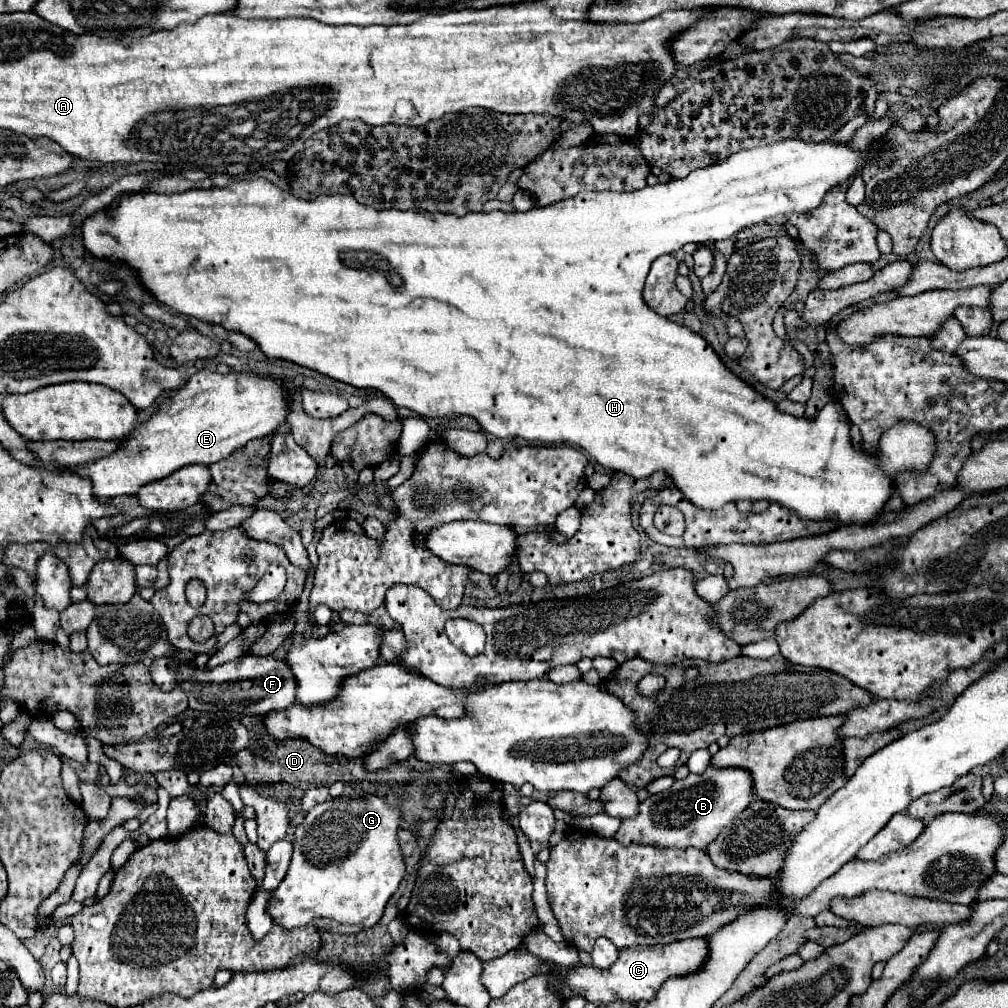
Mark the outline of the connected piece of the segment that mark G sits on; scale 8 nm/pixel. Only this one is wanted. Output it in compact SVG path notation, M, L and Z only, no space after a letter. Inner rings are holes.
M377 794L359 798L339 796L311 808L293 834L293 858L283 882L271 892L269 914L285 928L313 924L319 930L355 934L375 926L385 910L385 904L399 888L405 876L405 858L399 846L399 830L403 824L401 808L389 804Z

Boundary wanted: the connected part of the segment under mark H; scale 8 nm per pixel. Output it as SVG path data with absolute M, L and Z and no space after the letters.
M783 138L781 142L771 142L771 144L767 144L767 146L761 146L761 148L753 148L753 150L741 150L739 154L731 154L729 158L725 158L723 162L717 162L717 164L713 164L713 166L705 166L705 168L699 168L699 170L693 170L689 176L685 176L685 178L681 178L681 180L669 180L667 184L657 184L657 186L645 186L645 188L641 188L641 190L635 190L635 192L579 192L577 196L573 196L573 198L569 198L569 200L563 200L563 202L557 202L557 204L551 204L551 206L545 206L545 208L539 208L539 206L535 206L535 208L531 208L531 210L527 210L527 212L511 212L511 214L507 214L507 212L471 212L471 214L465 214L465 216L453 216L453 214L443 214L443 213L430 213L430 212L421 212L419 210L383 210L383 212L377 212L373 206L363 206L363 204L359 204L355 198L349 198L349 196L341 196L341 194L335 194L335 196L321 196L321 198L317 198L317 202L307 202L307 200L301 200L301 198L295 198L295 196L291 196L291 194L287 194L287 192L283 192L281 188L277 188L275 184L271 184L267 178L251 178L251 180L235 180L235 182L231 182L227 188L211 188L211 190L187 190L187 192L181 192L181 194L173 194L173 196L165 196L165 194L133 194L133 196L125 196L121 202L119 202L119 206L117 206L117 210L113 210L113 212L109 212L109 210L101 210L101 212L95 212L93 216L89 216L87 220L85 220L85 224L83 224L83 236L85 236L85 248L89 248L89 252L93 254L93 256L97 256L97 258L101 258L101 260L111 260L111 262L117 262L117 260L121 260L121 262L127 262L131 268L135 268L139 274L141 274L141 282L143 282L143 286L159 300L159 302L163 302L163 304L167 304L167 306L171 306L173 310L177 310L177 312L181 312L181 314L187 314L187 316L195 316L195 318L199 318L199 320L203 320L203 322L215 322L215 324L223 324L223 328L227 328L227 330L235 330L235 332L243 332L243 334L247 334L247 336L251 336L257 344L259 344L259 348L265 352L265 356L269 356L269 358L283 358L283 360L289 360L289 362L295 362L295 364L299 364L299 366L305 366L305 368L311 368L311 370L317 370L317 372L321 372L321 374L327 374L327 376L331 376L331 378L335 378L335 380L341 380L341 382L345 382L345 384L351 384L351 386L357 386L357 388L375 388L375 390L379 390L379 392L383 392L385 396L389 396L393 402L395 402L395 406L405 406L405 408L409 408L409 410L413 410L413 412L417 412L417 414L421 414L421 416L429 416L429 418L437 418L437 416L449 416L449 414L467 414L467 416L473 416L477 422L479 422L479 426L481 426L481 430L483 432L489 432L489 434L493 434L495 438L509 438L509 436L519 436L519 438L525 438L525 440L529 440L529 442L539 442L539 444L567 444L567 446L579 446L579 448L583 448L593 460L597 460L603 468L609 468L611 472L623 472L623 474L629 474L629 476L633 476L633 478L637 478L637 480L643 480L643 478L649 478L653 472L659 472L659 470L663 470L671 480L673 480L673 484L685 494L685 498L689 500L689 502L693 502L697 508L703 508L703 510L719 510L723 504L729 504L729 502L739 502L739 500L751 500L753 504L755 502L759 502L759 500L765 500L765 502L769 502L769 504L777 504L777 506L783 506L783 508L789 508L789 510L793 510L799 518L805 518L805 520L815 520L815 522L841 522L841 524L859 524L859 526L863 526L863 524L873 524L881 514L883 514L883 508L885 508L885 502L889 502L889 498L893 496L893 490L895 490L895 478L897 478L897 474L901 474L901 472L921 472L921 470L925 470L925 468L929 468L929 462L933 462L933 450L935 450L935 438L933 438L933 432L927 428L927 426L921 426L919 422L905 422L905 420L901 420L901 422L895 422L885 434L881 434L881 438L879 438L879 444L877 444L877 450L875 452L865 452L861 446L857 446L853 440L851 440L851 434L849 434L849 418L847 418L847 414L845 414L845 410L843 410L843 406L839 404L839 402L827 402L821 410L819 410L819 414L817 414L817 418L805 418L805 416L801 416L801 418L797 418L797 416L791 416L791 414L785 414L785 412L781 412L777 406L775 406L775 402L773 400L769 400L769 398L765 398L765 396L761 396L751 384L747 384L745 380L741 380L737 374L733 374L725 364L723 364L723 360L717 356L717 352L707 344L707 340L701 336L701 334L697 334L697 332L693 332L693 330L689 330L687 326L683 326L683 324L677 324L677 322L671 322L669 318L663 318L663 316L659 316L659 314L655 314L647 304L645 304L645 300L643 300L643 296L641 296L641 292L643 292L643 284L645 284L645 278L647 278L647 272L649 272L649 268L651 268L651 262L655 260L655 258L659 258L659 256L663 256L663 254L673 254L673 252L677 252L677 250L681 250L687 242L695 242L695 244L705 244L705 242L717 242L717 240L725 240L725 238L733 238L735 234L739 234L741 230L745 230L747 226L753 226L753 224L763 224L765 220L769 220L769 218L775 218L775 216L787 216L787 214L811 214L813 210L817 210L817 206L821 206L821 200L825 198L825 194L827 192L831 192L833 188L837 188L837 186L841 186L841 184L845 184L845 182L849 182L851 180L851 176L855 176L855 174L859 174L867 164L875 164L875 166L887 166L887 162L893 162L895 160L895 152L879 138L879 140L873 140L871 144L869 144L869 150L865 150L865 152L859 152L859 150L853 150L851 148L851 144L849 142L835 142L835 140L823 140L823 142L805 142L805 140L801 140L801 138Z

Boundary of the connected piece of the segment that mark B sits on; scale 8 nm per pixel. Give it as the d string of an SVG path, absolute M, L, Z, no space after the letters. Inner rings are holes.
M709 766L703 774L689 774L685 780L677 780L667 792L645 798L639 806L639 814L621 822L615 840L625 846L649 844L659 848L707 848L753 800L753 776L749 770Z

